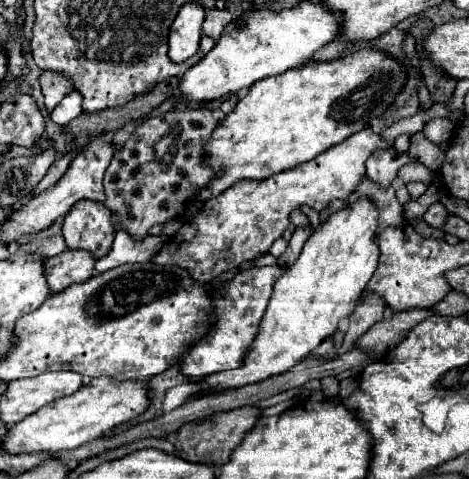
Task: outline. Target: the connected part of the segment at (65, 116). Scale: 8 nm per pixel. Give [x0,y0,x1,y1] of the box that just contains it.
[50,92,82,126]

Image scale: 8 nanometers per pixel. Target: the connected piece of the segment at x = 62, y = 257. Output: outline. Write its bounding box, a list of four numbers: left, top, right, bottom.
[44,250,94,292]

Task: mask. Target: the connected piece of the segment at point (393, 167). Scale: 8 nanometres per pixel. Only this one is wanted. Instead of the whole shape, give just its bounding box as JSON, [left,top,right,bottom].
[366,150,410,188]

